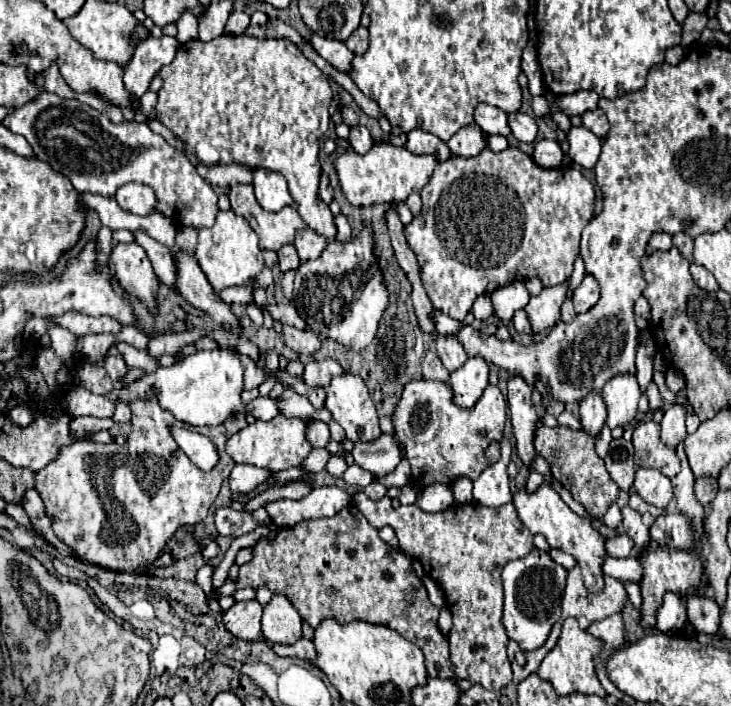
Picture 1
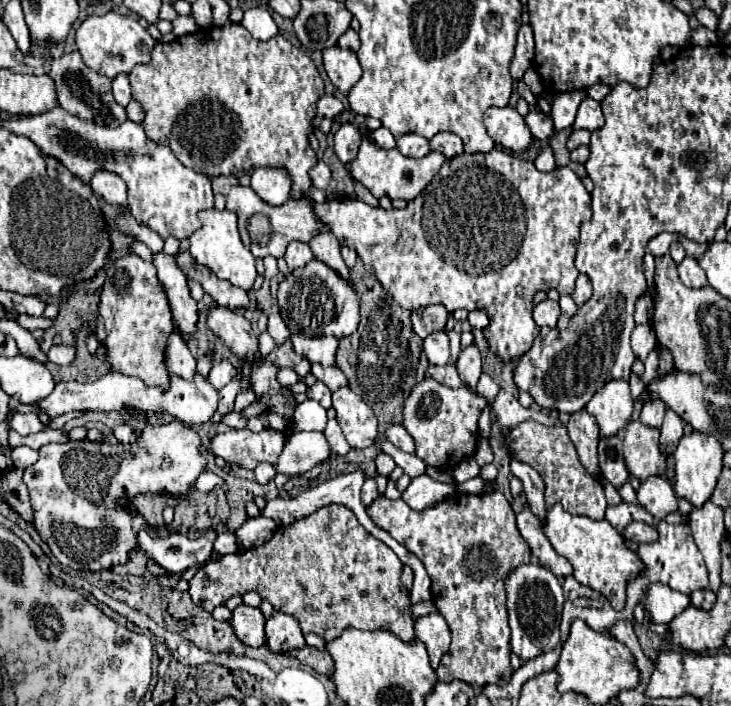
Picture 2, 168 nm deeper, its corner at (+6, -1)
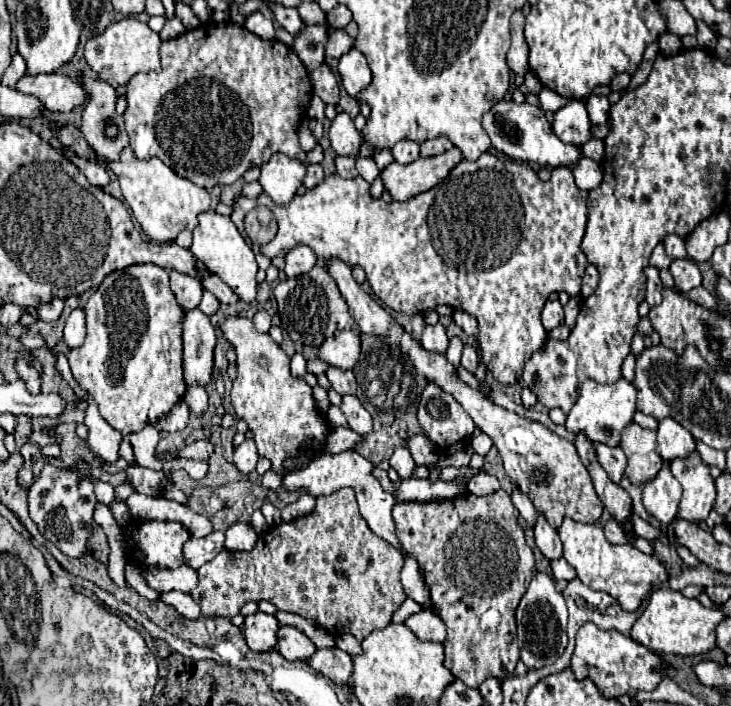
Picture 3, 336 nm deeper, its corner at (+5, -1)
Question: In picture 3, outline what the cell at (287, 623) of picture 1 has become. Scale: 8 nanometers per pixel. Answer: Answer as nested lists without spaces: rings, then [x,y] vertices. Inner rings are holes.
[[[280,626],[276,650],[286,660],[306,660],[306,658],[310,658],[316,652],[316,646],[296,626]]]

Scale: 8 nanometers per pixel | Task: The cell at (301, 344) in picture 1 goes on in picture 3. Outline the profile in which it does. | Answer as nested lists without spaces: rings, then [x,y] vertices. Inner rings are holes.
[[[352,330],[336,332],[334,336],[326,338],[318,348],[318,358],[328,362],[334,368],[350,370],[360,356],[360,340],[358,334]]]

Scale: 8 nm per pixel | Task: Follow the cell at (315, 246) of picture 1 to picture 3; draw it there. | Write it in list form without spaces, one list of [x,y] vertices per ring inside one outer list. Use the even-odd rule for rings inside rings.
[[[296,246],[286,254],[286,276],[294,278],[300,274],[310,272],[318,262],[316,254],[308,246]]]

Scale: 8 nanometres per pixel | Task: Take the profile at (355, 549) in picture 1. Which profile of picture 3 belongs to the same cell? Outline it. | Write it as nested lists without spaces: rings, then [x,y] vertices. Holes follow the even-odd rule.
[[[340,488],[328,496],[318,496],[316,508],[308,516],[282,522],[258,538],[260,540],[250,552],[222,550],[214,560],[198,568],[198,586],[190,592],[190,596],[200,604],[202,616],[232,618],[248,600],[268,600],[278,610],[316,622],[332,636],[352,634],[354,638],[362,640],[372,630],[384,628],[392,620],[392,614],[398,610],[398,606],[406,600],[400,584],[404,558],[394,546],[370,532],[366,520],[362,520],[358,512],[352,488]]]

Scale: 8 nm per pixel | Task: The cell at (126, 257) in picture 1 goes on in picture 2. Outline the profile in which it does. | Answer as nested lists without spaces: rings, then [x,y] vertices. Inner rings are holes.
[[[137,254],[115,260],[107,270],[99,298],[99,314],[95,336],[105,346],[107,362],[113,372],[141,378],[147,386],[169,388],[169,372],[165,368],[167,338],[175,330],[167,294],[159,284],[153,262],[145,262]]]

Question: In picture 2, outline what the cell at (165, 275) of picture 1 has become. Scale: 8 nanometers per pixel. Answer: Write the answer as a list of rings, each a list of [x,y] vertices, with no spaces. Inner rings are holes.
[[[155,254],[153,260],[159,280],[167,292],[169,306],[173,312],[173,322],[181,336],[193,336],[197,332],[197,320],[199,320],[199,308],[197,302],[191,298],[187,288],[187,276],[179,270],[177,262],[169,254]]]

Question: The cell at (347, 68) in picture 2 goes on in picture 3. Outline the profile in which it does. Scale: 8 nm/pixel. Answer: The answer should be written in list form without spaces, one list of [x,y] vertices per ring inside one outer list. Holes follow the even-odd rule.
[[[352,48],[350,52],[346,52],[338,60],[338,74],[340,74],[340,80],[342,80],[344,90],[350,96],[356,96],[372,80],[372,72],[368,68],[368,62],[362,56],[362,52],[358,52],[356,48]]]

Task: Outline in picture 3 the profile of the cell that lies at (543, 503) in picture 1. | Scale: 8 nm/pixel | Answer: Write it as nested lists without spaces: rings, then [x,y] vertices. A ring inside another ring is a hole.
[[[564,518],[562,526],[558,528],[558,536],[564,544],[564,558],[576,570],[578,578],[592,590],[602,590],[616,598],[626,612],[634,612],[644,596],[668,578],[666,568],[654,556],[640,552],[634,544],[610,544],[604,536],[602,526],[596,522],[582,524],[574,522],[572,518]]]

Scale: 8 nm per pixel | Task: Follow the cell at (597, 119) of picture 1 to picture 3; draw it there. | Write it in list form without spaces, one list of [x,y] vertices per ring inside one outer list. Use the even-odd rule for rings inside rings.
[[[590,96],[586,100],[586,110],[588,110],[588,116],[590,116],[590,122],[594,126],[598,124],[606,124],[608,122],[608,110],[610,110],[610,102],[608,102],[608,96]]]

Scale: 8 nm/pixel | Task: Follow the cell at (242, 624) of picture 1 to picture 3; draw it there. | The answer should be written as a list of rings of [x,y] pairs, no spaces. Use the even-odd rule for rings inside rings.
[[[256,612],[246,616],[242,632],[246,636],[248,648],[252,652],[268,652],[276,646],[276,630],[278,630],[278,622],[274,616],[264,614],[264,612]]]

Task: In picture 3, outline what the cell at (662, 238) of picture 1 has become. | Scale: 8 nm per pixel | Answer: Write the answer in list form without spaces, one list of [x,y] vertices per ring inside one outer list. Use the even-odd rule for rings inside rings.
[[[658,244],[654,250],[652,250],[652,256],[650,256],[650,264],[656,266],[656,268],[668,268],[670,266],[670,258],[666,256],[666,250],[664,250],[664,244]]]

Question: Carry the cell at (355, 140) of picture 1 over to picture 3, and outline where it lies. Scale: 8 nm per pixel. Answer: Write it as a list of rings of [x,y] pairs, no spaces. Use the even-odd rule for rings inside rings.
[[[340,112],[330,126],[330,144],[340,156],[356,156],[360,150],[360,132],[356,130],[352,118],[346,112]]]

